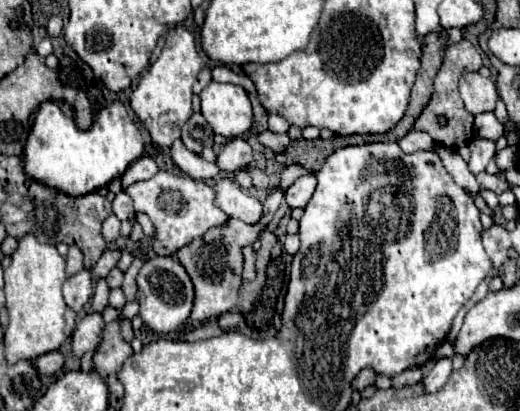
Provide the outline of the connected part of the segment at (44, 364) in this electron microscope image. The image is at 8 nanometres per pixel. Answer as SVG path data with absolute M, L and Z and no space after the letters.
M48 352L48 354L42 354L34 366L38 368L40 374L56 374L58 370L62 370L64 366L64 354L62 352Z

